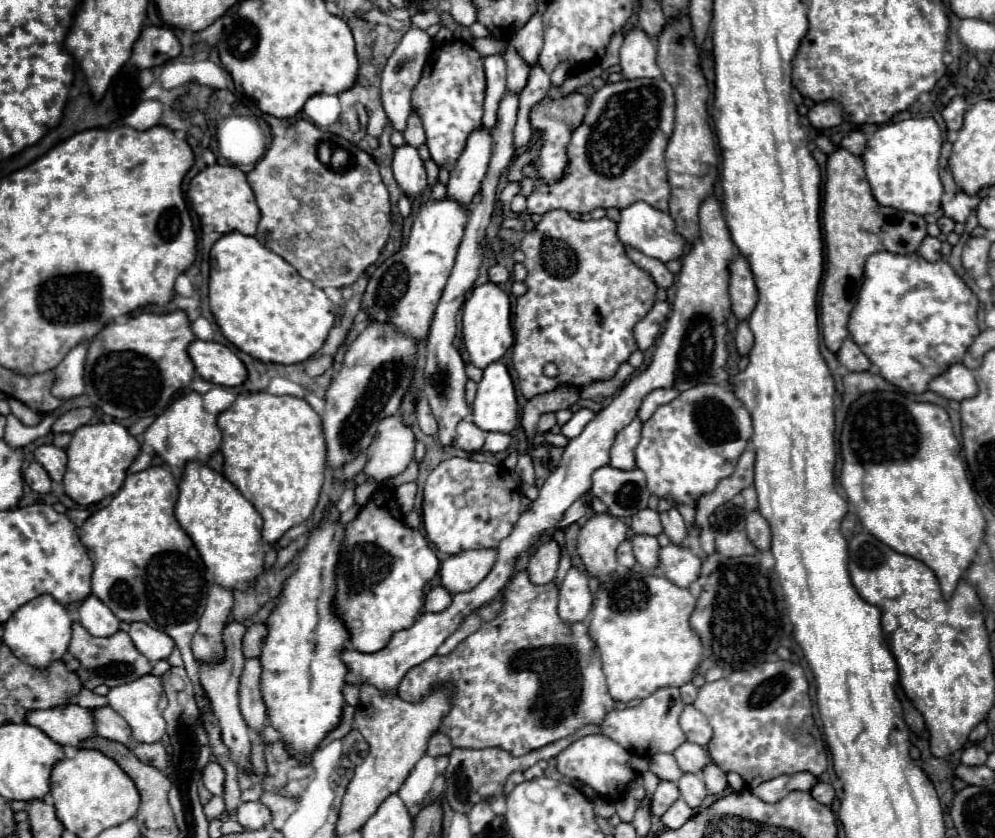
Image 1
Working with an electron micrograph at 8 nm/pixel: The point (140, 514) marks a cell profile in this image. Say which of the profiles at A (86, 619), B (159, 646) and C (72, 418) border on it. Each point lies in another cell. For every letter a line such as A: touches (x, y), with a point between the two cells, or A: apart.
A: touches (106, 605)
B: touches (156, 629)
C: apart

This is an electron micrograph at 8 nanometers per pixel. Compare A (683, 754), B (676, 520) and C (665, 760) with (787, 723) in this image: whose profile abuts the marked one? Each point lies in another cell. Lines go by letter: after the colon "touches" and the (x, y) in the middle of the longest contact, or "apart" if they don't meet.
A: touches (708, 753)
B: apart
C: apart

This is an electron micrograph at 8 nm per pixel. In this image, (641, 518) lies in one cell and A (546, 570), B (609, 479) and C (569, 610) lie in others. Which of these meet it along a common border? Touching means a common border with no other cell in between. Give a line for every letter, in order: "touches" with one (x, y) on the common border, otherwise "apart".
A: apart
B: touches (638, 511)
C: apart

